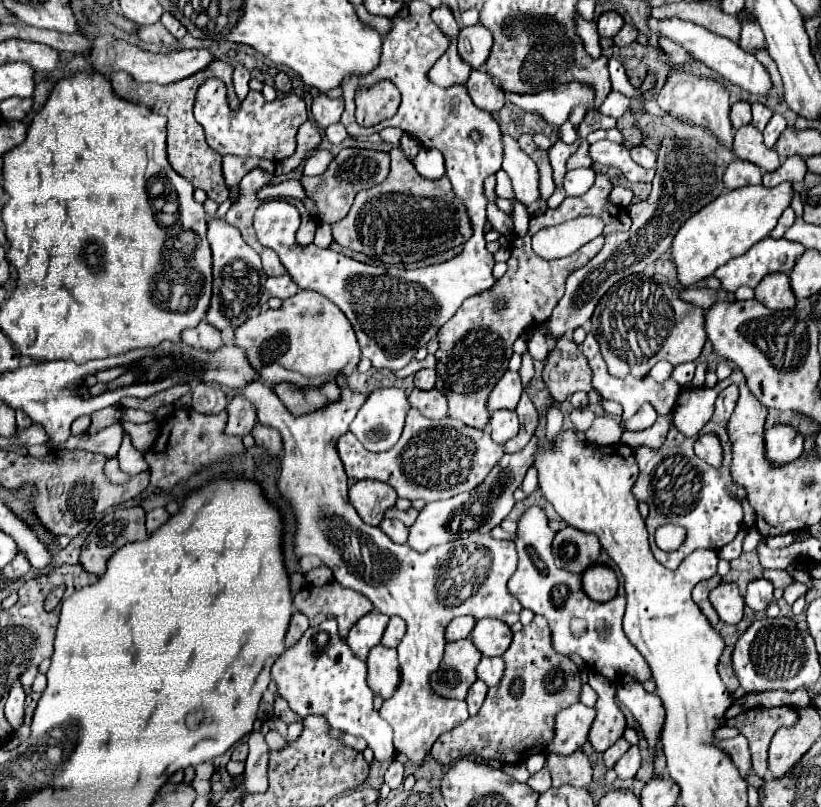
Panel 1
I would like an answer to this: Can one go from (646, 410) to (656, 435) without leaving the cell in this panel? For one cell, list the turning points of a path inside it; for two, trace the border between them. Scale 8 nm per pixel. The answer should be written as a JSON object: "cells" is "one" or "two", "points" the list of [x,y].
{"cells":"two","points":[[623,431],[637,432],[646,430],[646,428],[650,428],[650,426],[654,425],[654,422],[656,422],[659,416]]}

